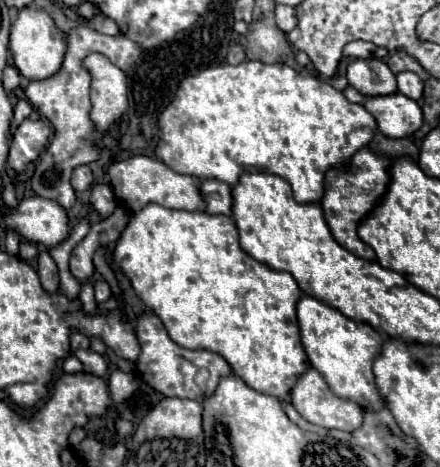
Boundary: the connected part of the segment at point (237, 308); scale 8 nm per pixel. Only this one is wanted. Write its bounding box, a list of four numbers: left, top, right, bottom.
[114,204,310,400]

